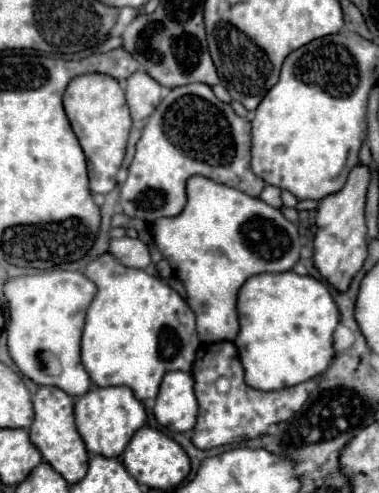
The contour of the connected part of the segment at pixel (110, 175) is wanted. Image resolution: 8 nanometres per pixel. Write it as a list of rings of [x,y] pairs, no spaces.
[[[103,73],[79,75],[67,85],[63,107],[85,154],[90,191],[100,209],[103,197],[117,191],[115,213],[109,217],[109,225],[111,225],[115,215],[125,215],[121,205],[121,187],[129,175],[129,167],[123,170],[122,162],[129,139],[129,129],[131,129],[131,113],[127,107],[125,91],[121,83],[109,75]]]

